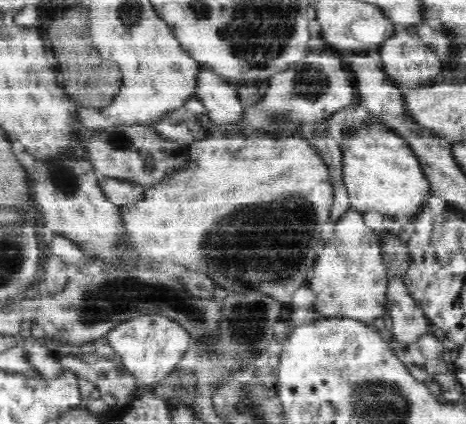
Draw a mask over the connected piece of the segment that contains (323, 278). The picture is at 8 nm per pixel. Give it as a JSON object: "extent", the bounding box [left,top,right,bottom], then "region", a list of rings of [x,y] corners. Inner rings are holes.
{"extent":[312,210,393,321],"region":[[[348,210],[340,221],[334,225],[334,235],[330,241],[323,243],[319,253],[316,271],[312,277],[312,288],[318,292],[316,306],[322,311],[326,318],[331,317],[352,317],[362,321],[370,321],[384,315],[388,301],[388,285],[393,277],[388,265],[384,262],[384,237],[386,233],[377,232],[371,229],[364,222],[364,215],[358,210]]]}

